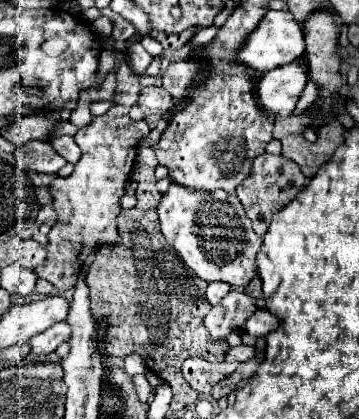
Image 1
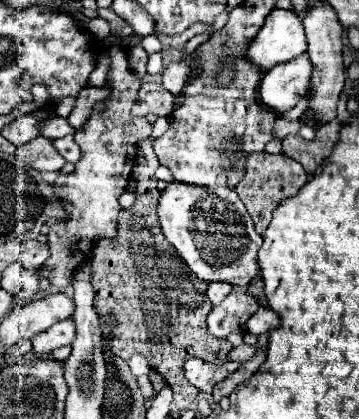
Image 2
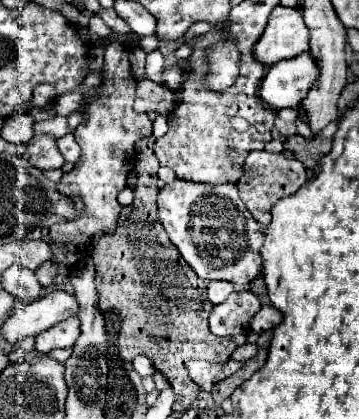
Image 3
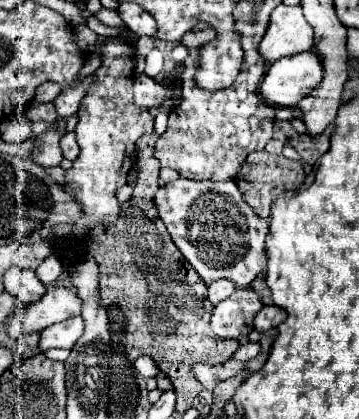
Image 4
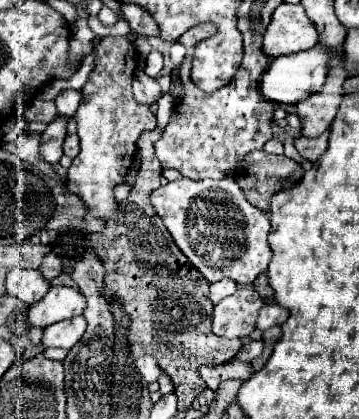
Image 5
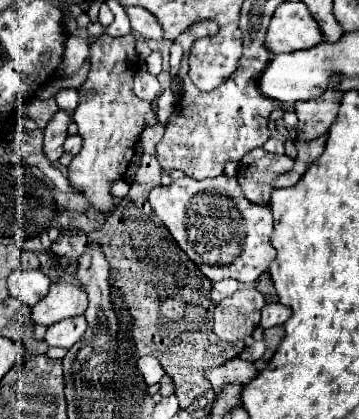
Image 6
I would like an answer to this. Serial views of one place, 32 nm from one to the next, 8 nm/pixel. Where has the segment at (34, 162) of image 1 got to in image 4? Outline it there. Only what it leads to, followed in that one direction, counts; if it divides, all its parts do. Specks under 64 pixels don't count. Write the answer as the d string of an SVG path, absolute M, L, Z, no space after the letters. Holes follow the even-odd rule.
M48 128L44 134L40 134L36 138L36 150L34 150L34 162L44 166L44 168L52 168L52 166L60 166L62 162L62 150L60 150L60 140L62 140L62 132L58 128Z

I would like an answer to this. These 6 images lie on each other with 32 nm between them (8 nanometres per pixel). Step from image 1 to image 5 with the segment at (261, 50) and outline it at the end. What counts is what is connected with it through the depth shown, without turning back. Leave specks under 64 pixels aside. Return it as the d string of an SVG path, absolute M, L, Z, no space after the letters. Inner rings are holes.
M280 4L272 14L272 22L264 34L264 52L282 56L308 50L318 44L318 32L302 4Z

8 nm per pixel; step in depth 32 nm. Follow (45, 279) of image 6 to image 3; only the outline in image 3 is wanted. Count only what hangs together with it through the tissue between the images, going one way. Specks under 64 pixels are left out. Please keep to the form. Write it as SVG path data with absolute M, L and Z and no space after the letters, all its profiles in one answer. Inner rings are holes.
M18 264L10 266L4 272L4 276L2 276L2 288L6 288L20 302L38 300L42 296L42 292L44 292L44 288L38 282L36 274L32 270L28 270L28 268L20 268Z

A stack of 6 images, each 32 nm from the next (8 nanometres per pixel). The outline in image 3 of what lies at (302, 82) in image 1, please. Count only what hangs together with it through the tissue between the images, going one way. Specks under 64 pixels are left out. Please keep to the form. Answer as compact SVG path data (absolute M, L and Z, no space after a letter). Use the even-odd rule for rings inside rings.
M310 52L280 60L268 68L260 82L260 98L274 110L296 108L308 96L314 82L320 78L320 68Z

